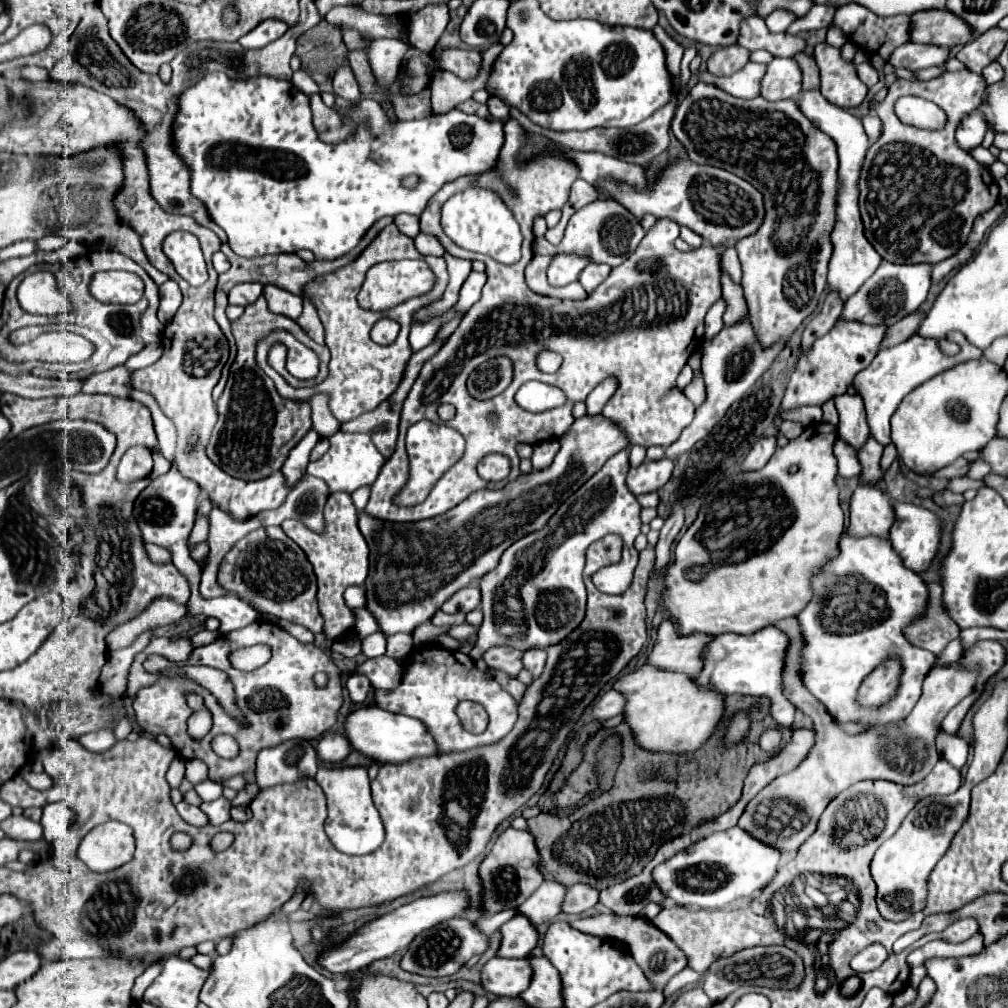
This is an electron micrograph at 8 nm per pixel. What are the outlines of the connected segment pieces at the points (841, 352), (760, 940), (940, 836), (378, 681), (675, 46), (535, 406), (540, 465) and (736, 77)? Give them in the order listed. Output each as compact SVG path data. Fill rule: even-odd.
M838 320L836 326L826 336L814 342L808 354L802 354L786 386L780 412L794 410L800 406L810 406L810 404L822 406L834 394L844 394L848 384L852 384L854 376L862 372L866 366L870 366L874 356L880 352L880 344L884 336L886 336L886 326L866 326L864 322Z
M738 898L724 908L698 908L698 906L666 906L652 924L670 936L688 956L688 966L696 972L706 972L716 960L726 958L738 950L770 944L770 906L756 906L738 910Z
M968 772L958 792L950 796L932 796L920 800L914 806L914 810L906 816L900 830L878 848L870 868L872 868L874 882L878 886L878 894L876 894L878 910L886 920L906 920L908 914L924 910L928 878L934 866L938 864L938 860L942 858L942 854L946 854L946 850L950 848L954 834L958 834L958 830L968 818L972 786L974 780L970 780L970 772Z
M388 656L366 660L362 666L358 666L358 672L368 676L374 688L382 690L394 690L394 686L398 686L400 682L400 666L396 664L394 658Z
M659 24L653 29L654 35L659 42L664 44L664 51L666 54L666 64L670 74L672 74L672 82L676 86L679 82L680 63L683 57L684 48L680 46Z
M526 382L516 394L516 402L528 412L544 412L566 404L566 394L544 382Z
M546 440L546 442L534 444L532 466L534 466L536 470L544 470L546 466L550 466L550 462L554 460L554 454L558 452L558 446L560 446L558 440Z
M748 62L742 70L738 70L732 76L716 78L710 72L706 72L706 74L700 74L698 80L710 82L710 84L714 82L718 88L722 88L738 98L756 98L756 96L760 96L760 82L762 82L764 74L766 74L766 64Z

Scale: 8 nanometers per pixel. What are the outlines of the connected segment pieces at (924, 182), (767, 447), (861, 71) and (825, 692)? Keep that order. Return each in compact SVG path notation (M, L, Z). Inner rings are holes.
M970 70L944 72L928 82L910 82L898 78L884 102L874 110L882 120L880 138L868 148L858 188L864 234L886 262L896 264L938 264L966 242L972 222L980 212L990 210L1000 196L990 170L976 162L954 140L958 122L982 106L986 80ZM900 96L920 96L938 104L948 114L948 124L940 132L902 126L894 114L894 102Z
M776 438L758 440L750 450L750 454L746 456L746 460L742 462L742 470L762 470L762 466L766 466L766 462L772 458L774 452L776 452Z
M870 60L857 65L856 71L859 78L866 84L866 86L868 86L868 88L872 87L879 81L879 74Z
M842 534L838 558L828 562L814 576L814 594L816 596L802 610L802 618L800 618L802 632L806 638L806 646L802 650L804 654L802 678L806 688L812 694L816 694L816 698L828 708L830 716L842 724L848 724L848 722L864 724L864 728L870 730L874 726L886 726L906 718L922 694L922 682L926 674L934 668L934 654L910 644L910 640L904 636L904 630L910 624L922 620L926 614L928 586L924 584L924 580L918 574L912 574L912 570L904 568L902 560L898 558L890 542L882 542L880 538L850 538ZM892 654L900 654L902 666L904 666L898 696L888 706L878 710L860 708L856 704L856 690L862 678Z

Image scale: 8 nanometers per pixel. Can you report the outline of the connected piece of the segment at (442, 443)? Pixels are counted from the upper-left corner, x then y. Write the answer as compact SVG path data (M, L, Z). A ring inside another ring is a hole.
M422 420L416 422L414 426L410 426L408 436L406 436L406 450L410 456L410 480L404 486L404 490L396 496L398 504L418 504L422 502L430 488L434 486L434 482L452 466L460 460L460 456L464 454L464 438L460 432L456 432L450 426L442 426L442 424L434 424L430 420Z

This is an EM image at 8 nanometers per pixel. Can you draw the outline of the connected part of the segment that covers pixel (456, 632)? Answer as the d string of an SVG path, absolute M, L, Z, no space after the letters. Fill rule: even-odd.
M462 624L462 626L452 626L448 630L448 636L452 636L454 640L466 640L470 636L476 636L476 628L470 624Z

